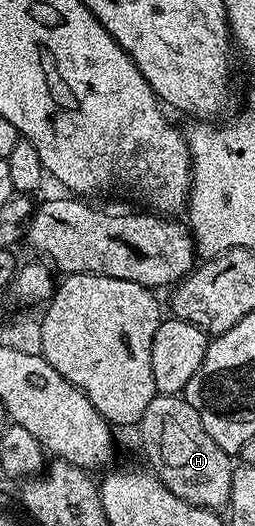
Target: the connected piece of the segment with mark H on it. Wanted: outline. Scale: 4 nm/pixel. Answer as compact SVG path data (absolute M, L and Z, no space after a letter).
M155 394L154 399L144 409L140 424L142 430L142 451L146 454L149 470L158 476L176 497L197 507L222 509L229 504L232 477L236 466L231 452L216 445L208 437L208 429L200 425L200 413L188 405L182 395Z

